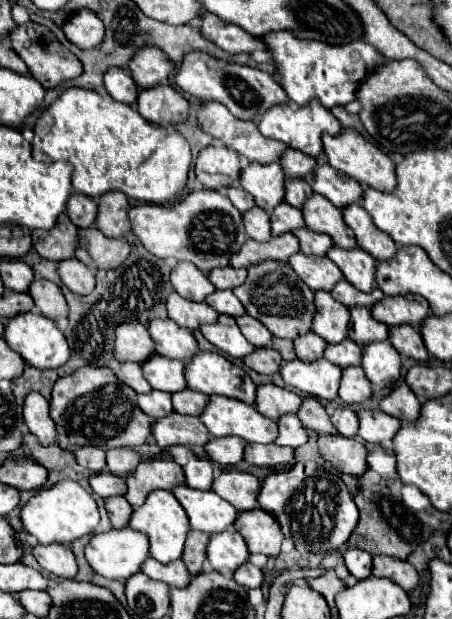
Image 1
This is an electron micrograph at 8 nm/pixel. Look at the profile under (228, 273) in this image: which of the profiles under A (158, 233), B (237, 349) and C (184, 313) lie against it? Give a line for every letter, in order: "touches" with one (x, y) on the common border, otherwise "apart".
A: touches (218, 267)
B: apart
C: apart

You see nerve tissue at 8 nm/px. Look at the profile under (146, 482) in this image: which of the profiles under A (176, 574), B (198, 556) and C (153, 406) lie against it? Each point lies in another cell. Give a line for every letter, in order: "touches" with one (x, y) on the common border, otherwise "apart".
A: apart
B: apart
C: apart

